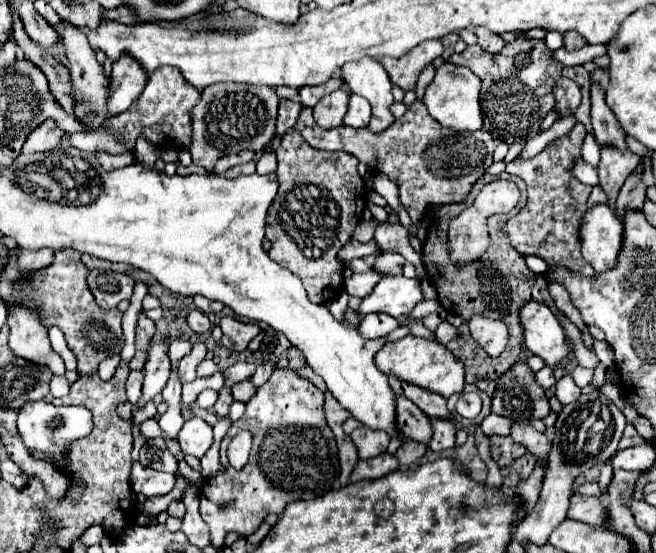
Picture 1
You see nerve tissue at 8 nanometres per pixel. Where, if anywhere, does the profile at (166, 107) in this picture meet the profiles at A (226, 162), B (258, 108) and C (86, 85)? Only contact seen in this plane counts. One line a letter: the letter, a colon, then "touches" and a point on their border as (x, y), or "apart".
A: apart
B: touches (191, 120)
C: touches (101, 127)

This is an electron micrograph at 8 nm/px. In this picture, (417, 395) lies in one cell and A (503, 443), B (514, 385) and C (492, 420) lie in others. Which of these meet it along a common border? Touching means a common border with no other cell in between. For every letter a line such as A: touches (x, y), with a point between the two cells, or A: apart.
A: apart
B: apart
C: apart

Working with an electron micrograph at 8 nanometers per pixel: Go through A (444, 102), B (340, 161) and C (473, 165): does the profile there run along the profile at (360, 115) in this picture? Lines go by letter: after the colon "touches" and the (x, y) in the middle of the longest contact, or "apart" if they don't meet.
A: apart
B: apart
C: touches (354, 126)

